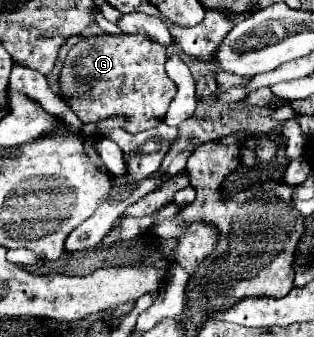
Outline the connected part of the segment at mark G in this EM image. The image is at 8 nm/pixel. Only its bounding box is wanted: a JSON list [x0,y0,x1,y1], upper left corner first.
[60,34,176,133]

